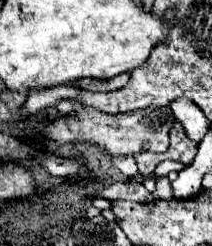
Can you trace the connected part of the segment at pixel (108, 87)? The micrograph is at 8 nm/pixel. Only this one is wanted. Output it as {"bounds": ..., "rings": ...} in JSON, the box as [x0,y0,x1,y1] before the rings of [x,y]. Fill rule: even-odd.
{"bounds":[76,73,130,91],"rings":[[[120,73],[108,81],[84,81],[80,79],[80,83],[76,83],[80,89],[88,89],[88,91],[116,91],[120,87],[124,87],[130,79],[130,73]]]}

